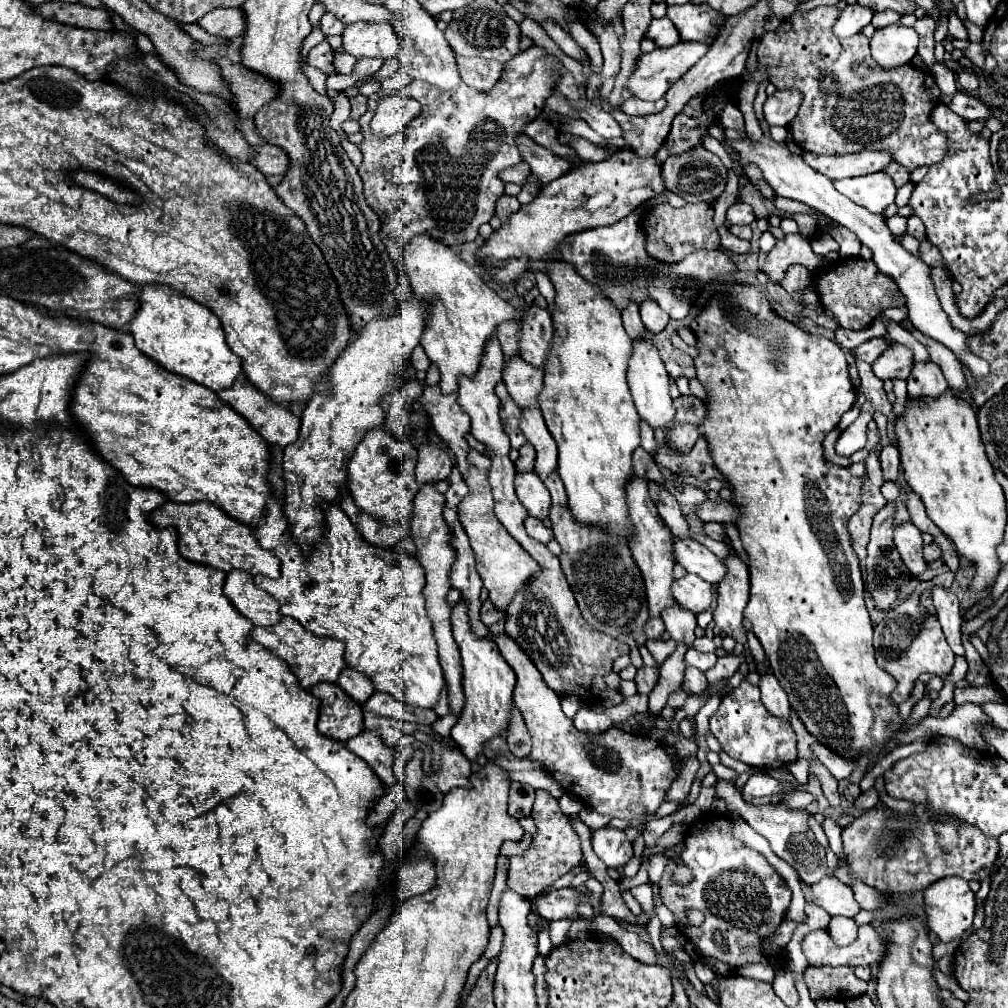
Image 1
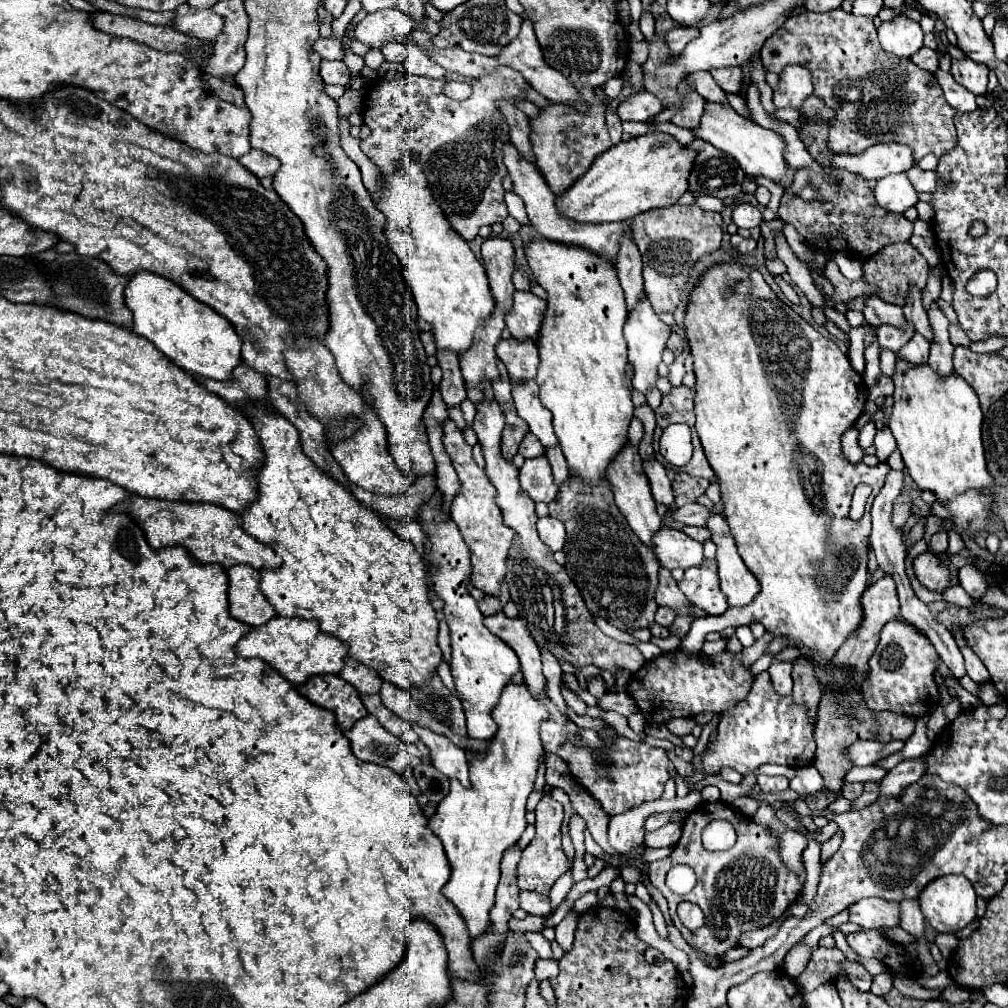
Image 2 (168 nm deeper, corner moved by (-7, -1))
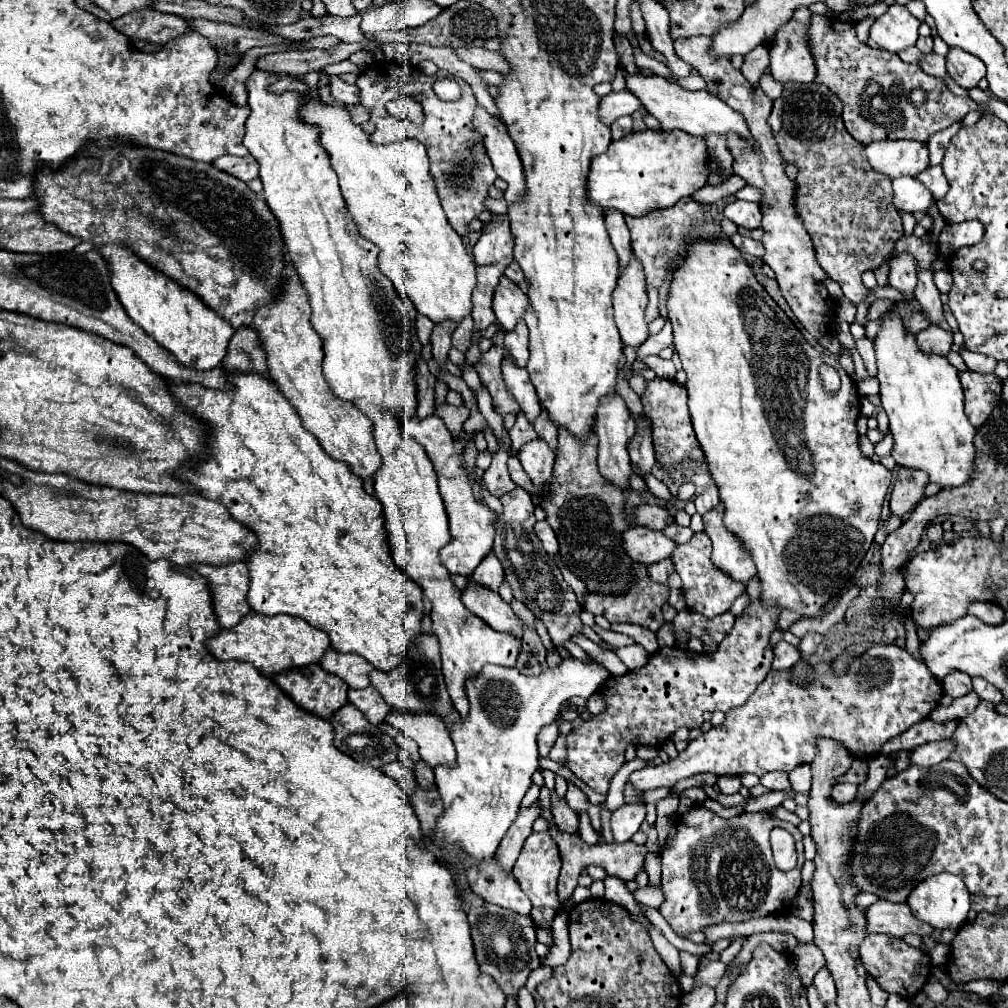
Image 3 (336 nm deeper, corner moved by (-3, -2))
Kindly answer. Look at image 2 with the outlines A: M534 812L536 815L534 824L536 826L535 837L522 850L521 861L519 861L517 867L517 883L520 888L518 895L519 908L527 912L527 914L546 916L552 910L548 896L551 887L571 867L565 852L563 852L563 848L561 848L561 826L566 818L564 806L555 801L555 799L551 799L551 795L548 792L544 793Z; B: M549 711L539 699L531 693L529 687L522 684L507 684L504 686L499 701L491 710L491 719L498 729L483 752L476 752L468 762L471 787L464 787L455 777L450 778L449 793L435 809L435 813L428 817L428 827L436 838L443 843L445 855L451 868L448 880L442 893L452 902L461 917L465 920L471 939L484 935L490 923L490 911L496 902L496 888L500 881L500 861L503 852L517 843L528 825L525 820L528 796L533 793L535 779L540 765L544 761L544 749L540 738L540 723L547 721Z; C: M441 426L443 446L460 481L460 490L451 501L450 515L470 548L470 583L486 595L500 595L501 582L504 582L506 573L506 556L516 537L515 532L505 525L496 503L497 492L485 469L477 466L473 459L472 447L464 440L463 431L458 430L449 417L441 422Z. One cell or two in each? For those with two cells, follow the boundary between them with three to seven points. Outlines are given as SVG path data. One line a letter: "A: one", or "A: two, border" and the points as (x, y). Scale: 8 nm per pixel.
A: two, border (520, 891), (527, 889), (547, 895)
B: one
C: one

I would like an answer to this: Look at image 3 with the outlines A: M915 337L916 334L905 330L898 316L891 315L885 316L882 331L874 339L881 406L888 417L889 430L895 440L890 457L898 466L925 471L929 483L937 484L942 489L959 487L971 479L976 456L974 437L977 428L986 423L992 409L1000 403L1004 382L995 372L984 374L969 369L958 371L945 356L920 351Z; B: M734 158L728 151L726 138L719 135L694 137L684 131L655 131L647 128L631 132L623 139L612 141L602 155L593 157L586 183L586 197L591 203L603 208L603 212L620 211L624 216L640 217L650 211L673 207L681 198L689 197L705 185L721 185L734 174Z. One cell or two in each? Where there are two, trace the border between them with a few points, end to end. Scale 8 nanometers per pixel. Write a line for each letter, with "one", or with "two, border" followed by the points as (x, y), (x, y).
A: two, border (958, 371), (957, 374), (963, 392), (964, 411), (967, 418), (976, 428)
B: two, border (704, 138), (707, 156), (706, 184)

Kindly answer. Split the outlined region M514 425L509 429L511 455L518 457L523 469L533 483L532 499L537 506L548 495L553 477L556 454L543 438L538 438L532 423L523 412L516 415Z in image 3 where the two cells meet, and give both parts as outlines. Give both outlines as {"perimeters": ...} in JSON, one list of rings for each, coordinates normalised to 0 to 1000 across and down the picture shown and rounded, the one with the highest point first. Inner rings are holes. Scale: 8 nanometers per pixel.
{"perimeters":[[[[516,409],[512,413],[513,416],[504,429],[507,437],[507,451],[511,452],[515,450],[516,444],[519,443],[520,440],[526,439],[531,435],[534,435],[533,430],[530,428],[529,421],[525,420],[520,410]]],[[[531,435],[520,440],[512,452],[529,479],[528,495],[537,502],[537,496],[544,491],[547,482],[552,450],[539,435]]]]}

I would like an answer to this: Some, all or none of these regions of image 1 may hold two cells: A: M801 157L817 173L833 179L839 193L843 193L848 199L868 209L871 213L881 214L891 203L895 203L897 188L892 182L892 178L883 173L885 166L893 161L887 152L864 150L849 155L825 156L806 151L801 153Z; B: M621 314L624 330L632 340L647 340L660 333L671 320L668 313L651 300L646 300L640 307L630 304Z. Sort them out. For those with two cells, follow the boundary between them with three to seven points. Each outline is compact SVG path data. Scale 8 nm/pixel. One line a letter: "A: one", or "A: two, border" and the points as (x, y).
A: two, border (882, 171), (879, 170), (833, 180)
B: two, border (639, 307), (638, 312), (641, 321), (651, 335)

